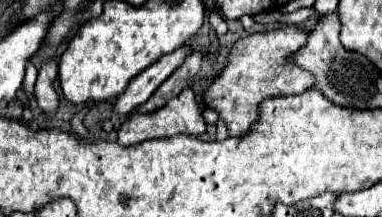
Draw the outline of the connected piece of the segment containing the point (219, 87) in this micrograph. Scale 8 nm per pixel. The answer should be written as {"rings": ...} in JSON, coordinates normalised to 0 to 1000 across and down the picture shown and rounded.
{"rings":[[[749,120],[696,157],[660,157],[634,175],[597,267],[586,323],[565,350],[565,369],[534,415],[534,470],[571,507],[576,544],[597,581],[602,627],[634,627],[654,599],[654,581],[675,553],[681,479],[712,442],[754,442],[791,433],[796,415],[822,406],[822,341],[770,304],[764,249],[775,249],[791,212],[801,212],[806,138],[780,138],[775,120]]]}

